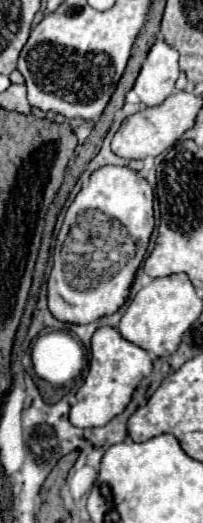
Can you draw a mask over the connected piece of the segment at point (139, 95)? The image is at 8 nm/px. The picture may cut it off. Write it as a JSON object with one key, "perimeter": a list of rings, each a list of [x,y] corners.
{"perimeter":[[[159,35],[141,67],[135,87],[126,95],[125,105],[137,105],[135,113],[145,107],[161,105],[175,91],[177,77],[179,53]]]}

